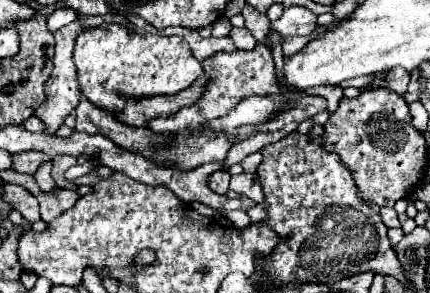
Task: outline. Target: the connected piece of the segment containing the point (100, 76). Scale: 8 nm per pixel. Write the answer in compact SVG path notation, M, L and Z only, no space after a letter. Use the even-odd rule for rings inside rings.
M102 23L100 27L90 27L90 29L84 29L84 33L80 33L80 37L76 39L76 49L74 49L74 63L76 63L76 69L78 69L78 83L80 83L80 89L84 93L84 97L88 101L92 101L96 107L100 109L106 109L106 111L116 111L116 109L122 109L124 105L124 99L120 95L128 95L128 97L152 97L152 95L176 95L178 91L182 89L188 89L188 85L192 85L192 81L196 81L196 77L200 77L202 73L202 65L200 61L192 55L188 43L182 39L182 37L162 37L162 35L140 35L140 31L134 27L134 25L118 25L118 23Z

